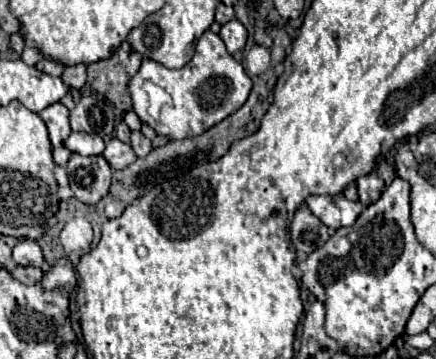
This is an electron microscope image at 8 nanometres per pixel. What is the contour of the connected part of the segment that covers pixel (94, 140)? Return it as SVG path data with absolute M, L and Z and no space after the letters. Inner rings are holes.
M72 131L72 135L66 139L66 147L78 155L84 157L94 157L94 155L102 155L106 143L100 135L90 135L90 133L76 133Z

